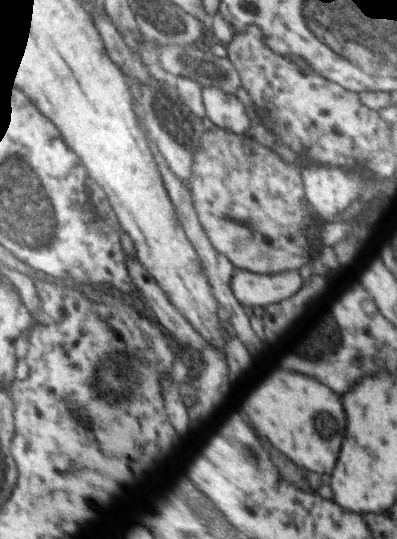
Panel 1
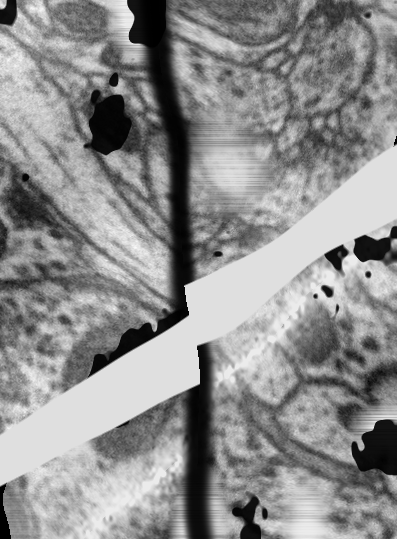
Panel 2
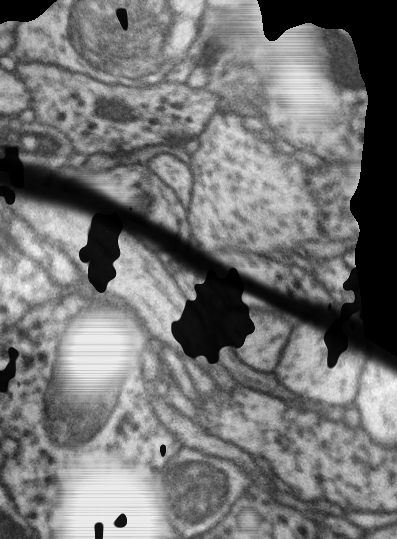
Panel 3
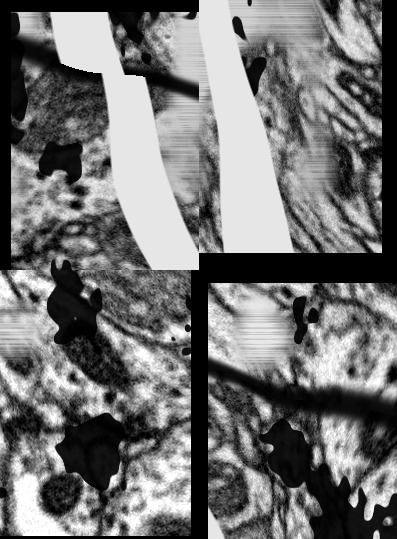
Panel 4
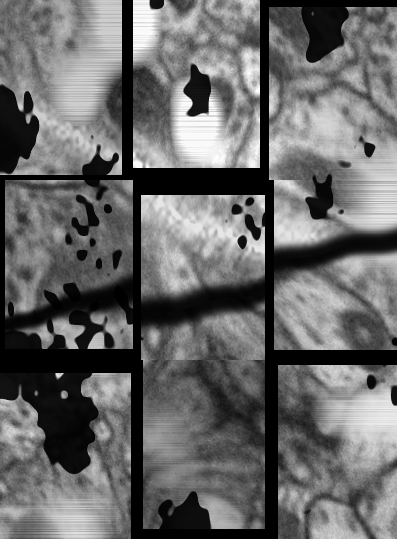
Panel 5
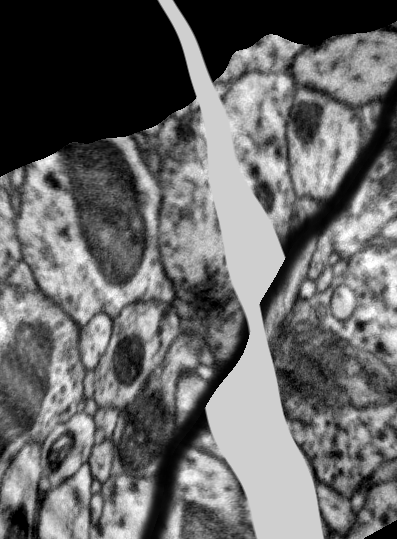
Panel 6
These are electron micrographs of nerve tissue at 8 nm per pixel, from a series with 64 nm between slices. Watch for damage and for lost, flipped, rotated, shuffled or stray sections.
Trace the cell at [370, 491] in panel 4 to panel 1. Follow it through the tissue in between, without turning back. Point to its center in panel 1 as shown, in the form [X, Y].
[375, 460]

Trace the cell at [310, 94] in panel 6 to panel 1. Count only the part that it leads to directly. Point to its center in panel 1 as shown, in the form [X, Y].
[299, 417]

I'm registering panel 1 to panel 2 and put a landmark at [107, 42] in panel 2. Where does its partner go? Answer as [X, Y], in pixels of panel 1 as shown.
[180, 46]

